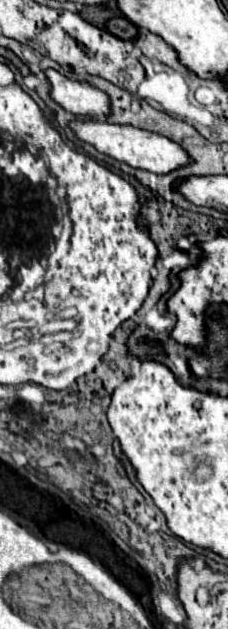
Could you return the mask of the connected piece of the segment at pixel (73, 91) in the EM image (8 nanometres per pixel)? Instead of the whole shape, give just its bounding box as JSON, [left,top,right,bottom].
[46,69,110,119]

